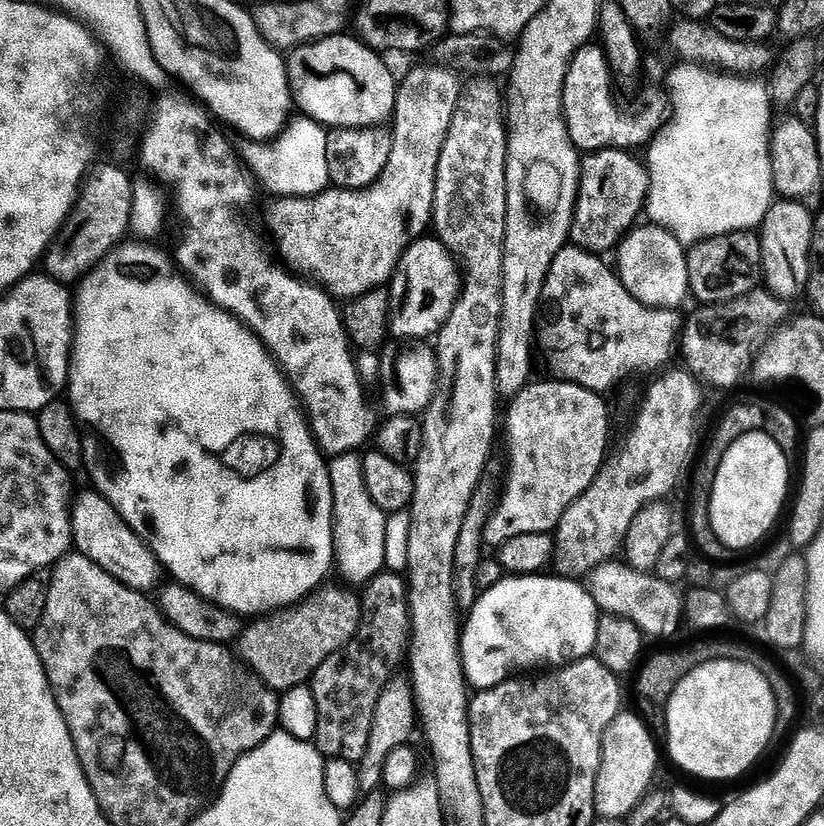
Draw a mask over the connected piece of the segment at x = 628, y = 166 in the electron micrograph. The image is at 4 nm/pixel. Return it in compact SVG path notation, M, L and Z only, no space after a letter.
M603 148L583 157L579 196L573 210L573 241L613 240L617 245L621 236L639 221L636 219L648 203L648 169L630 153L623 148Z

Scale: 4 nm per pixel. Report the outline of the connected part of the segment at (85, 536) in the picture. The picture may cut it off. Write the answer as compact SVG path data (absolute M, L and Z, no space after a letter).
M95 490L84 492L77 500L75 497L70 513L74 548L79 555L93 560L99 568L109 572L115 580L120 580L128 588L149 590L157 587L156 579L162 576L161 565L148 545L122 519L107 496L101 496Z

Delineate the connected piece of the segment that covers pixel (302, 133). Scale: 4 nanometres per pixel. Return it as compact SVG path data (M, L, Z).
M305 116L295 117L271 142L243 141L239 153L248 171L278 198L300 199L316 196L331 185L329 174L329 133L321 124Z

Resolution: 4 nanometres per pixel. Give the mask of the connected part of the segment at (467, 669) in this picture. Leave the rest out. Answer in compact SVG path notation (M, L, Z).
M548 574L535 575L509 575L507 578L500 579L496 585L479 593L476 605L472 611L467 613L466 619L462 624L462 637L459 642L460 657L464 670L465 681L473 689L483 690L486 688L497 688L500 684L505 684L507 680L513 679L517 674L524 674L527 668L532 670L551 670L566 664L573 664L576 660L589 659L596 651L596 635L598 634L598 622L601 613L598 611L595 598L585 585L580 585L579 579L563 580L560 576L546 576Z

